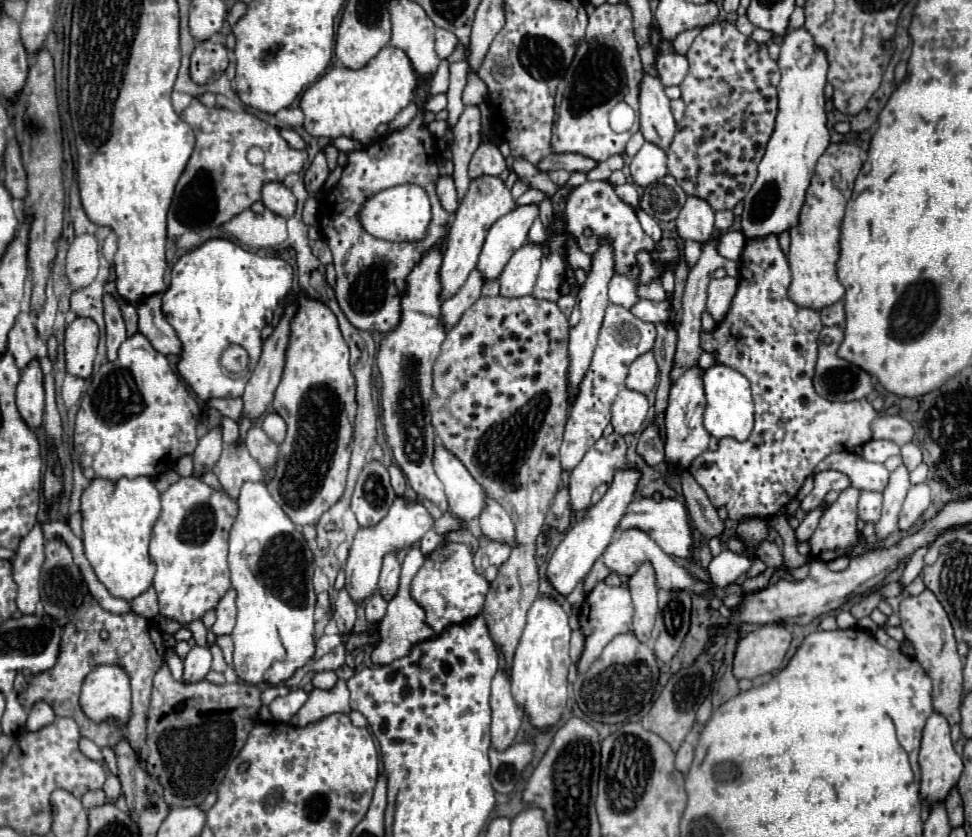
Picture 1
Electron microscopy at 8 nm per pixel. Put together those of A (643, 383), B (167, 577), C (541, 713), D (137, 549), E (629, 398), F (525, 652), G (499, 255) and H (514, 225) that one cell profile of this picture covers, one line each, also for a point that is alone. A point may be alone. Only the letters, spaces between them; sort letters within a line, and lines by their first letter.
A
B
C F
D
E
G H

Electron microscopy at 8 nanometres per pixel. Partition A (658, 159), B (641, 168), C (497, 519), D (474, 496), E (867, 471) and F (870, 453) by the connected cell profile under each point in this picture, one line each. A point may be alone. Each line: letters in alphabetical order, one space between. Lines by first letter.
A B
C
D
E
F

